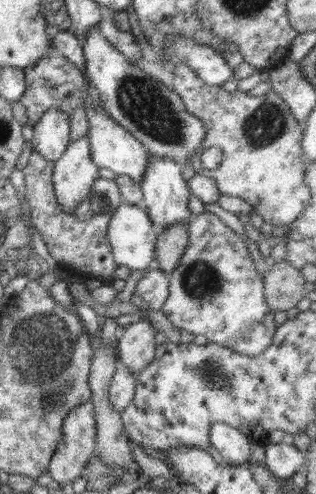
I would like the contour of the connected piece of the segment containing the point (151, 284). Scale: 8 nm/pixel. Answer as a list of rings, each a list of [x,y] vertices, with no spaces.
[[[157,267],[144,270],[135,292],[147,303],[148,308],[160,311],[169,294],[168,275]]]

